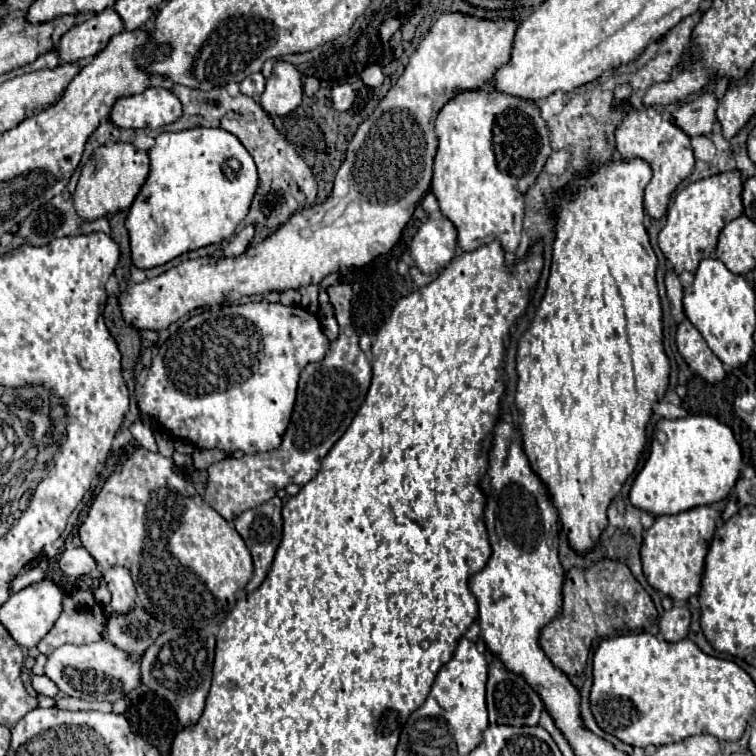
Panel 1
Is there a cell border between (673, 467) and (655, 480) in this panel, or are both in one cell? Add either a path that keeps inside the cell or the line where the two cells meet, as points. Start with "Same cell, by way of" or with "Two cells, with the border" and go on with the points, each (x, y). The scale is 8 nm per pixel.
Same cell, by way of (662, 477)

